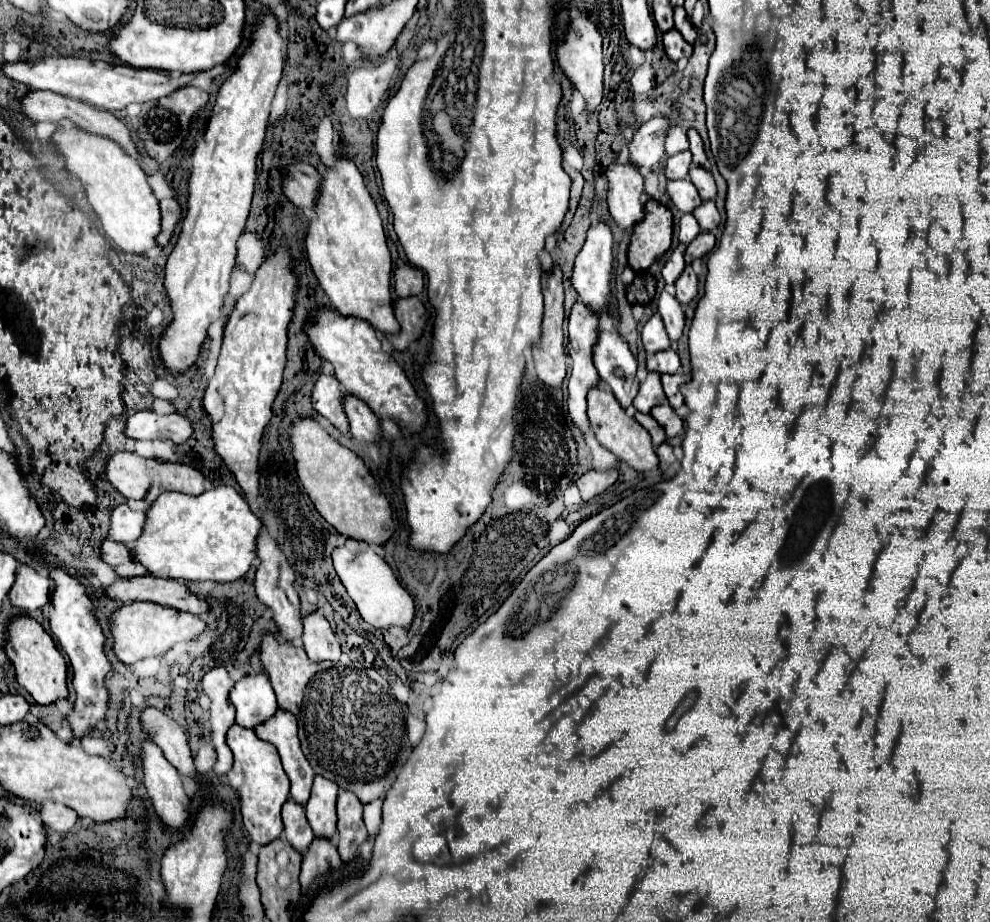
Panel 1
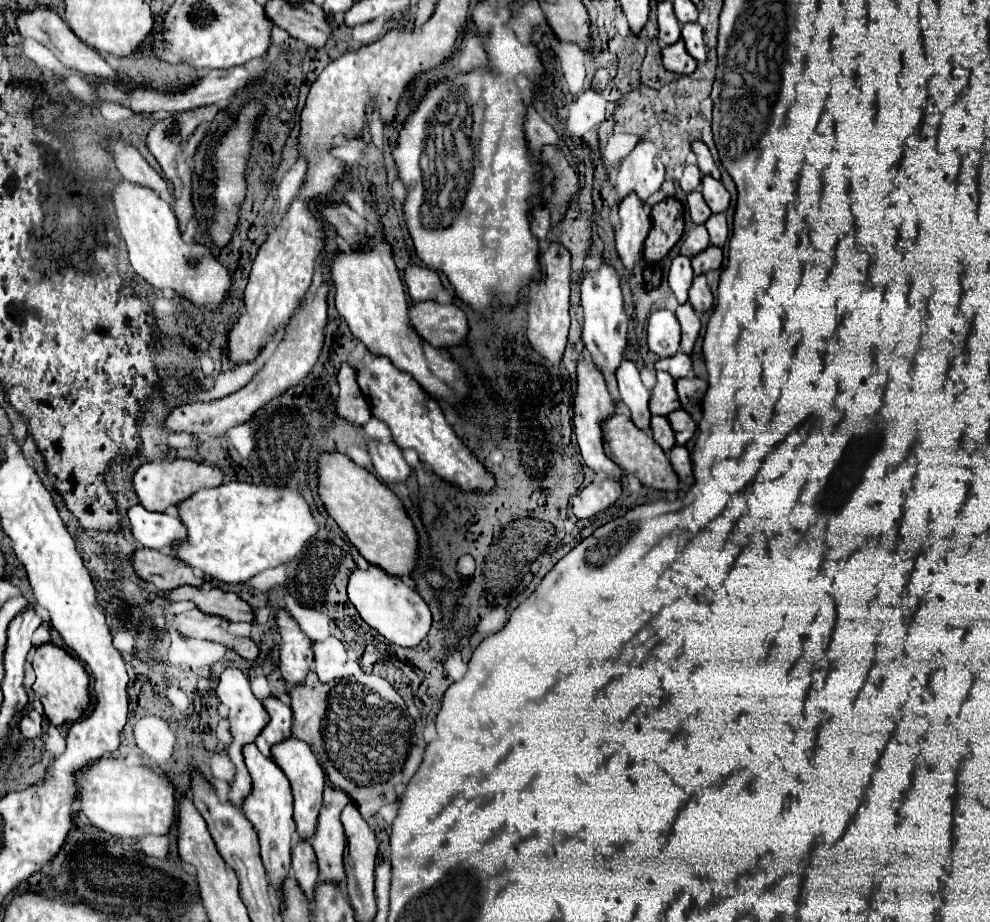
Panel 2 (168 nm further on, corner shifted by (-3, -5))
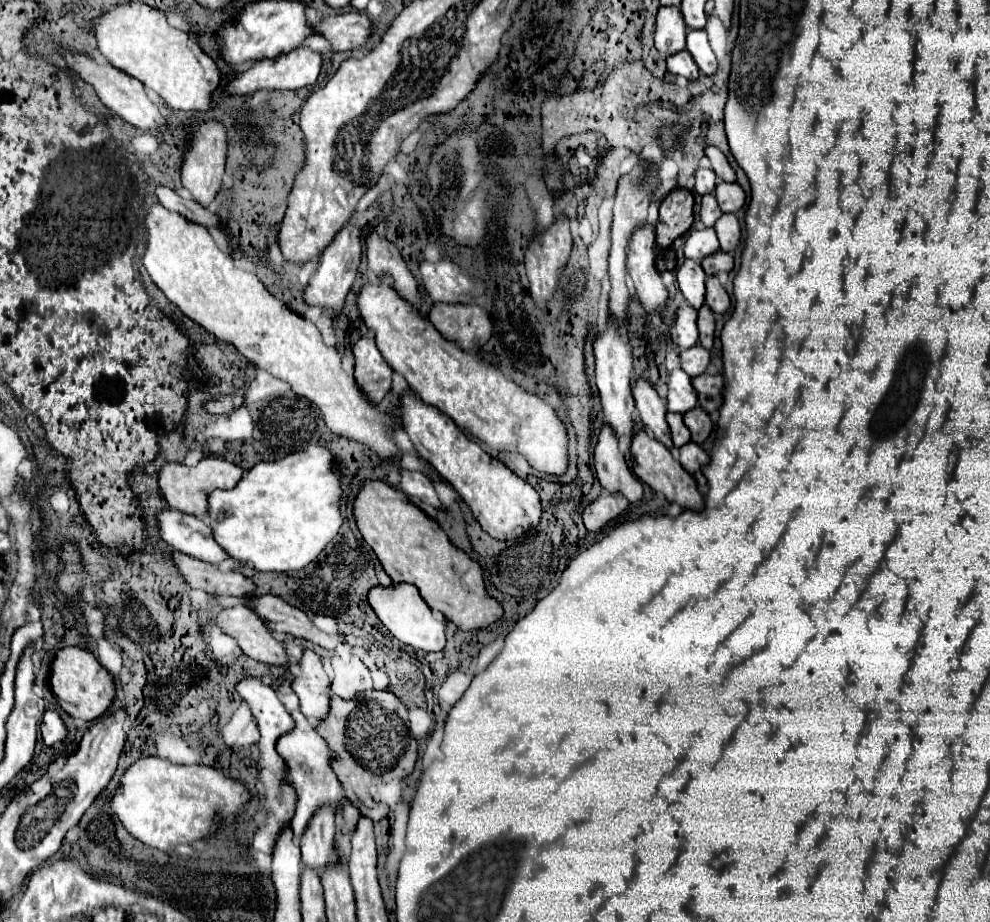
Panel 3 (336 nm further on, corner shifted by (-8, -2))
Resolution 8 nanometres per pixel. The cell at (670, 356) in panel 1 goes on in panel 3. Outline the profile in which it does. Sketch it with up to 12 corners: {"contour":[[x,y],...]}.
{"contour":[[694,345],[680,351],[680,367],[690,375],[702,375],[710,353]]}

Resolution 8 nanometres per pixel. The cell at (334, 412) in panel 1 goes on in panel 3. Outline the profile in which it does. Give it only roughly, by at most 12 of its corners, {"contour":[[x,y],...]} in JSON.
{"contour":[[374,337],[356,341],[354,379],[372,405],[390,391],[392,369]]}

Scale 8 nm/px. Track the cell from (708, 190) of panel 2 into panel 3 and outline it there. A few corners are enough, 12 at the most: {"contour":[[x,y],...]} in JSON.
{"contour":[[720,181],[714,195],[722,213],[742,209],[746,195],[738,183]]}

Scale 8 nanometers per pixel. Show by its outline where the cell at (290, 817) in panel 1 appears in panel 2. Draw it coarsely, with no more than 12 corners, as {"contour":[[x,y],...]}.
{"contour":[[311,842],[293,846],[295,880],[309,902],[319,884]]}

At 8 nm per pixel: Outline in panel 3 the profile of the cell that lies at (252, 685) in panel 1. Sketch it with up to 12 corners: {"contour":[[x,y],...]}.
{"contour":[[300,711],[276,741],[296,793],[294,841],[322,805],[352,833],[360,811],[330,769],[330,749]]}

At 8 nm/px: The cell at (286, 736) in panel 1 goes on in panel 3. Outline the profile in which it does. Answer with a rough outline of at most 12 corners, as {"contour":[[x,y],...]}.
{"contour":[[322,805],[300,837],[302,865],[322,871],[338,859],[336,815]]}

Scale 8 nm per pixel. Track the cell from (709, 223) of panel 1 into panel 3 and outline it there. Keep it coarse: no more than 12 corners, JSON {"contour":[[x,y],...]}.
{"contour":[[734,213],[716,221],[720,249],[732,253],[740,243],[740,223]]}

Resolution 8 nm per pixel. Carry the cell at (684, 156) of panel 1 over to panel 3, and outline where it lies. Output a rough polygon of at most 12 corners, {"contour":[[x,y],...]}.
{"contour":[[698,169],[694,173],[698,195],[712,193],[716,175],[712,169]]}

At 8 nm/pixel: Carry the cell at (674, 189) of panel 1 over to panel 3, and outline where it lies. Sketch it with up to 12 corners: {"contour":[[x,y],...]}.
{"contour":[[712,193],[702,197],[700,219],[712,227],[722,215]]}

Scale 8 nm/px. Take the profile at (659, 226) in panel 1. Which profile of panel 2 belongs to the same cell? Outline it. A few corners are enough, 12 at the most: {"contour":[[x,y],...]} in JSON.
{"contour":[[683,204],[651,208],[645,258],[661,260],[683,234]]}

